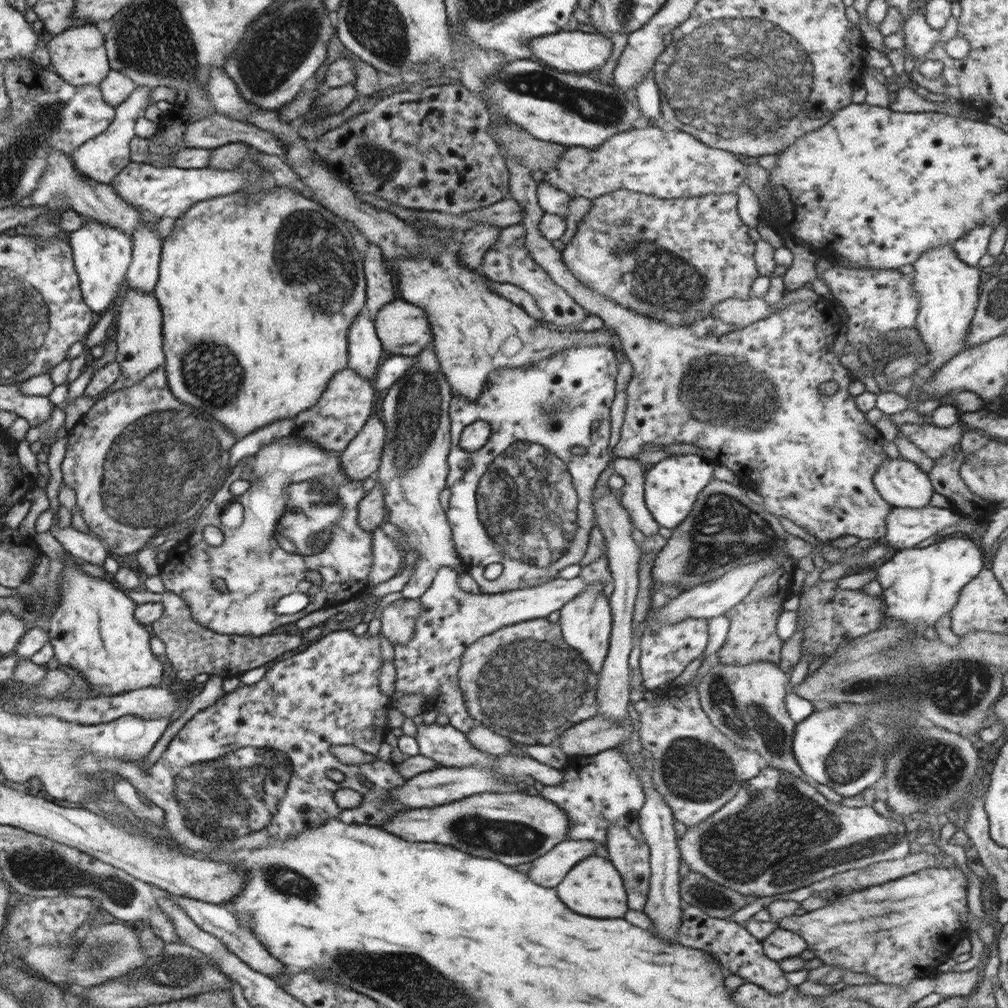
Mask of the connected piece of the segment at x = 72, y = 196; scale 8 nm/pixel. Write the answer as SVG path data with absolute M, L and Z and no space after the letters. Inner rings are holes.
M60 151L47 152L46 168L37 180L36 188L31 194L33 205L45 206L47 202L54 202L55 196L63 196L65 202L71 206L78 214L88 219L94 219L99 223L106 223L113 227L118 227L127 232L133 240L133 232L140 223L145 220L141 218L141 213L134 206L130 206L124 199L121 199L112 188L111 184L89 179L80 174L80 171L73 165L71 157L67 157Z

